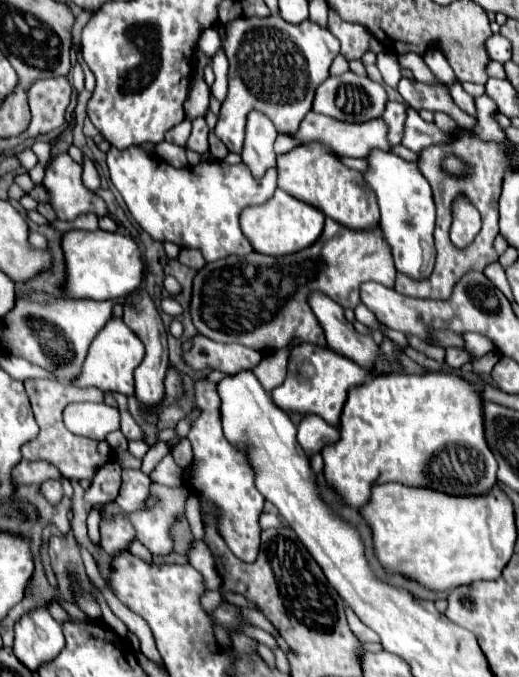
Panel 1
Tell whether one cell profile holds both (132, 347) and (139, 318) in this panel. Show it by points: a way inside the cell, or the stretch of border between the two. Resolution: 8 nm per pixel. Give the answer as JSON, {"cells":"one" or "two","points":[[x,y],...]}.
{"cells":"two","points":[[122,318],[122,321],[140,338],[145,347],[144,358],[134,371],[134,396]]}

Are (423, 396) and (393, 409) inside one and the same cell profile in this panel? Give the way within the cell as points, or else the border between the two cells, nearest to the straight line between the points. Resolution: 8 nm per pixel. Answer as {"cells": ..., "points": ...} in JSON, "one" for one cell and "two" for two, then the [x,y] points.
{"cells":"one","points":[[409,402]]}

